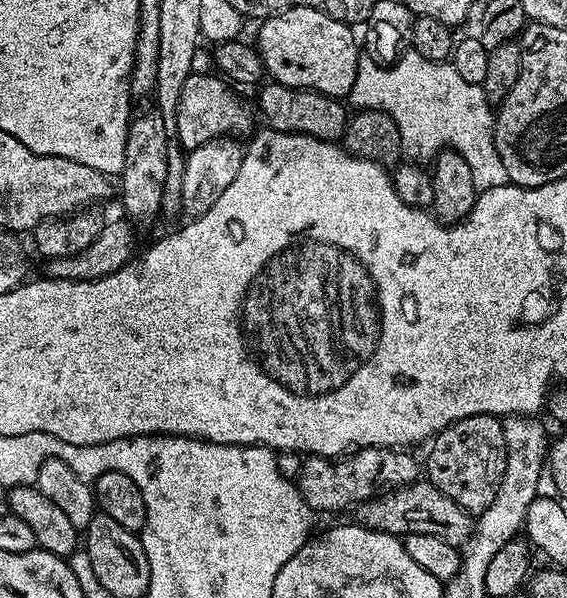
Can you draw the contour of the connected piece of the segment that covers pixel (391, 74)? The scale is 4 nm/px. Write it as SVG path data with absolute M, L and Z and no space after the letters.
M414 49L393 65L381 65L367 55L362 56L357 62L355 87L351 87L348 100L354 101L357 109L374 109L391 115L395 127L399 127L401 151L406 158L425 163L442 149L454 149L467 159L479 191L510 184L503 159L499 159L495 147L495 113L484 88L466 83L452 64L425 59Z

